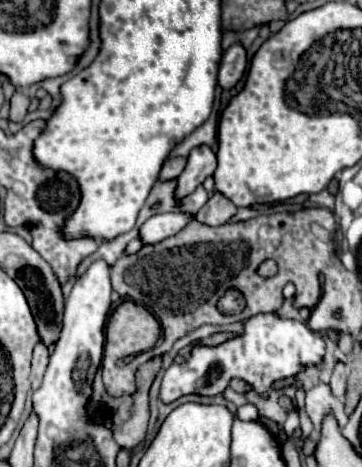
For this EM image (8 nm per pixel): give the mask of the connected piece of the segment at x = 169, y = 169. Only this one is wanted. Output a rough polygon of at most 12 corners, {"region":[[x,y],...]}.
{"region":[[186,158],[166,160],[160,172],[162,180],[178,178]]}

